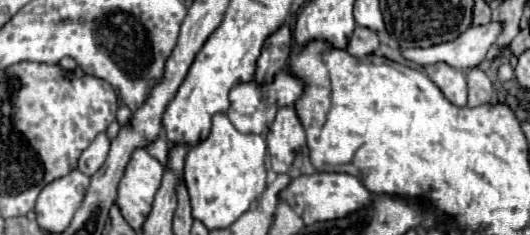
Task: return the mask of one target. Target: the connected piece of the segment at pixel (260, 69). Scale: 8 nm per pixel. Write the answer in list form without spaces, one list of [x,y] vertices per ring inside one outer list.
[[[287,26],[279,28],[269,40],[265,40],[263,52],[257,60],[257,74],[255,74],[255,84],[271,84],[275,76],[287,68],[287,60],[291,54],[291,32]]]

